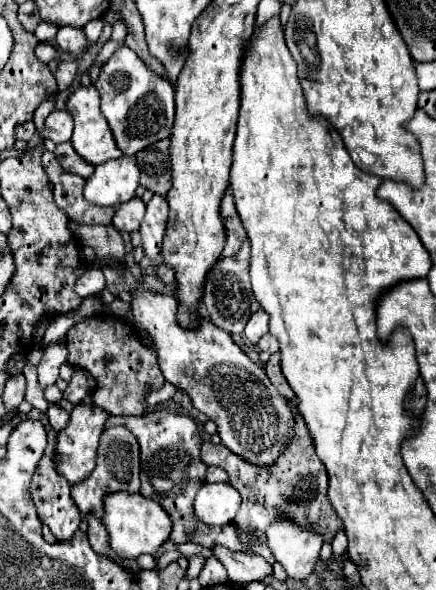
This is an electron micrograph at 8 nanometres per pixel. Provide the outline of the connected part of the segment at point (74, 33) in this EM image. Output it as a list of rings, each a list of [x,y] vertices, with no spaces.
[[[71,26],[59,28],[55,40],[57,40],[57,46],[59,46],[63,52],[69,52],[69,54],[73,54],[73,56],[81,56],[81,54],[83,54],[83,46],[85,46],[85,42],[87,42],[83,30],[71,28]]]

